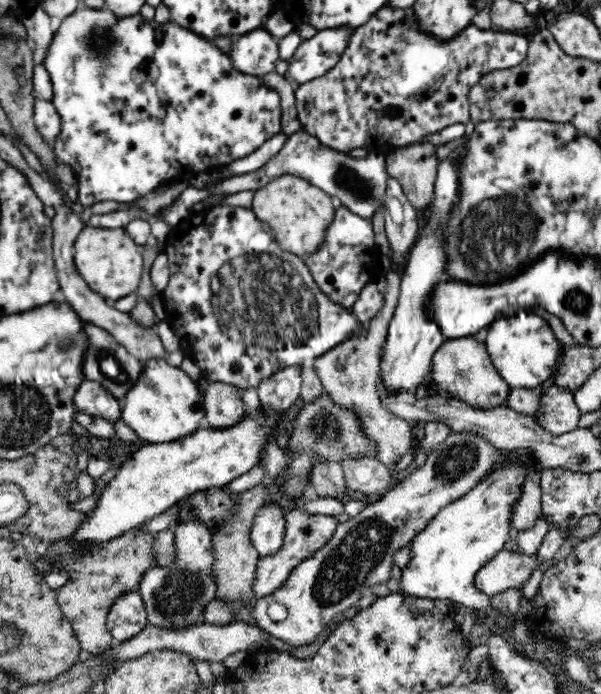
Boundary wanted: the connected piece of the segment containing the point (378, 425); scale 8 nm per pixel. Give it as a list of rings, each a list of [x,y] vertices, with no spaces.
[[[386,291],[383,309],[368,324],[360,324],[360,328],[352,334],[352,338],[344,340],[336,348],[311,361],[316,374],[322,381],[323,390],[330,395],[330,400],[344,409],[353,410],[360,421],[360,429],[368,439],[374,441],[376,458],[391,474],[391,483],[400,482],[399,470],[392,468],[396,460],[411,448],[411,432],[407,421],[388,412],[377,391],[377,380],[380,374],[380,358],[390,321],[398,306],[398,299],[392,298],[392,292]]]

